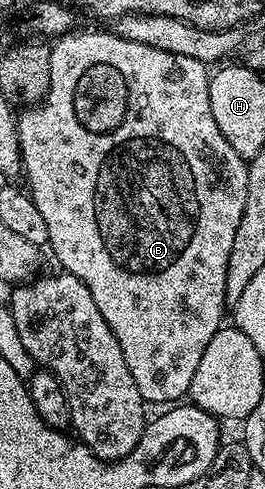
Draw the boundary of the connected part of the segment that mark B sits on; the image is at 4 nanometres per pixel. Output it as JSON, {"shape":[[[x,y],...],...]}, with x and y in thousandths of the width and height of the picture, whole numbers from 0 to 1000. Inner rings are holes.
{"shape":[[[283,59],[283,61],[275,61],[275,63],[268,63],[268,65],[260,65],[260,67],[253,67],[253,70],[242,70],[242,72],[223,72],[223,74],[215,74],[215,78],[208,78],[208,80],[204,80],[204,82],[200,82],[200,88],[196,88],[196,94],[192,94],[192,96],[189,96],[189,180],[185,180],[185,182],[181,182],[181,190],[177,190],[177,192],[174,192],[174,198],[170,198],[170,204],[166,204],[166,207],[162,207],[162,209],[155,209],[155,211],[147,211],[147,213],[140,213],[140,215],[132,215],[132,217],[121,217],[121,219],[102,219],[102,221],[94,221],[94,225],[87,225],[87,227],[83,227],[83,229],[79,229],[79,233],[72,233],[72,235],[68,235],[68,237],[64,237],[64,243],[60,243],[60,249],[64,249],[64,254],[68,254],[68,294],[72,294],[72,297],[75,297],[75,313],[79,313],[79,315],[83,315],[83,350],[87,350],[87,352],[91,352],[91,360],[94,360],[94,358],[98,358],[98,366],[102,366],[102,370],[106,370],[106,372],[113,372],[113,376],[106,376],[106,389],[109,389],[109,395],[113,395],[113,401],[117,401],[117,403],[121,403],[121,411],[136,411],[136,427],[151,427],[151,438],[155,438],[155,440],[162,440],[162,444],[166,444],[166,452],[170,452],[170,454],[174,454],[174,458],[181,458],[181,485],[185,485],[185,487],[189,487],[189,493],[185,493],[185,499],[181,499],[181,505],[185,505],[185,511],[189,511],[189,509],[196,509],[196,511],[204,511],[204,521],[208,521],[208,526],[211,526],[211,528],[219,528],[219,538],[223,538],[223,540],[219,540],[219,542],[215,542],[215,544],[219,544],[219,546],[223,546],[223,548],[230,548],[230,552],[242,552],[242,554],[249,554],[249,556],[253,556],[253,558],[257,558],[257,560],[260,560],[260,562],[283,562],[283,564],[287,564],[287,566],[291,566],[291,571],[298,571],[298,573],[302,573],[302,575],[317,575],[317,583],[332,583],[332,599],[347,599],[347,616],[362,616],[362,632],[377,632],[377,648],[392,648],[392,656],[408,656],[408,673],[423,673],[423,681],[426,681],[426,683],[430,683],[430,687],[434,687],[434,689],[438,689],[438,697],[453,697],[453,722],[468,722],[468,738],[483,738],[483,763],[498,763],[498,779],[513,779],[513,796],[528,796],[528,812],[532,812],[532,814],[536,814],[536,816],[543,816],[543,818],[551,818],[551,822],[555,822],[555,826],[566,826],[566,828],[581,828],[581,824],[626,824],[626,826],[611,826],[611,828],[642,828],[642,826],[653,826],[653,824],[657,824],[657,822],[660,822],[660,820],[672,820],[672,818],[683,818],[683,816],[672,816],[672,814],[679,814],[679,812],[683,812],[683,808],[687,808],[687,812],[691,812],[691,810],[698,810],[698,808],[702,808],[702,806],[706,806],[706,800],[709,800],[709,796],[713,796],[713,789],[717,789],[717,785],[721,785],[721,783],[725,783],[725,771],[732,771],[732,769],[736,769],[736,761],[740,761],[740,755],[743,755],[743,753],[751,753],[751,744],[755,744],[755,730],[762,730],[762,728],[766,728],[766,724],[770,724],[770,714],[777,714],[777,712],[781,712],[781,708],[785,708],[785,697],[796,697],[796,695],[800,695],[800,689],[804,689],[804,685],[808,685],[808,683],[815,683],[815,681],[819,681],[819,677],[823,677],[823,675],[830,675],[830,673],[838,673],[838,671],[842,671],[842,667],[845,667],[845,654],[838,654],[838,650],[845,650],[845,648],[849,648],[849,644],[853,644],[853,650],[857,650],[857,644],[860,644],[860,622],[857,622],[857,618],[853,618],[853,593],[849,593],[849,591],[845,591],[845,566],[860,566],[860,517],[875,517],[875,491],[879,491],[879,489],[883,489],[883,487],[891,487],[891,468],[894,468],[894,466],[898,466],[898,464],[902,464],[902,460],[906,460],[906,444],[909,444],[909,442],[913,442],[913,438],[917,438],[917,436],[921,436],[921,411],[925,411],[925,409],[928,409],[928,405],[932,405],[932,403],[936,403],[936,333],[932,333],[932,327],[925,327],[925,325],[913,325],[913,323],[909,323],[909,321],[906,321],[906,313],[891,313],[891,305],[875,305],[875,297],[860,297],[860,288],[857,288],[857,284],[849,284],[849,282],[845,282],[845,272],[830,272],[830,256],[815,256],[815,239],[808,239],[808,237],[804,237],[804,235],[800,235],[800,221],[796,221],[796,209],[792,209],[792,204],[789,204],[789,170],[792,170],[792,160],[796,160],[796,147],[792,147],[792,145],[789,145],[789,143],[785,143],[785,137],[781,137],[781,131],[774,131],[774,129],[758,129],[758,127],[755,127],[755,125],[740,125],[740,123],[736,123],[736,121],[728,121],[728,119],[725,119],[725,117],[694,117],[694,115],[691,115],[691,112],[668,112],[668,110],[664,110],[664,108],[634,108],[634,106],[630,106],[630,104],[623,104],[623,102],[619,102],[619,100],[589,100],[589,98],[585,98],[585,96],[577,96],[577,94],[574,94],[574,92],[543,92],[543,90],[540,90],[540,88],[532,88],[532,86],[528,86],[528,84],[483,84],[483,82],[479,82],[479,80],[472,80],[472,78],[468,78],[468,76],[453,76],[453,74],[449,74],[449,72],[434,72],[434,70],[430,70],[430,65],[426,65],[426,61],[415,61],[415,59],[400,59],[400,63],[306,63],[306,59]]]}

